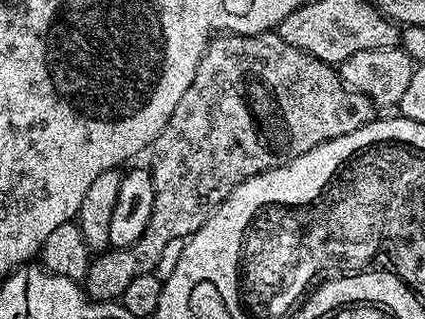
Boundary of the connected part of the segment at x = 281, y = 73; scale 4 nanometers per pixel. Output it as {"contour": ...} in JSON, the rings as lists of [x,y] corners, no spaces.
{"contour":[[[278,33],[265,35],[216,34],[208,43],[205,53],[197,65],[197,73],[193,73],[193,81],[189,85],[189,89],[185,89],[185,97],[181,97],[181,101],[177,101],[177,109],[173,109],[173,117],[169,117],[165,129],[161,129],[161,133],[149,148],[149,156],[151,155],[149,170],[153,177],[153,213],[149,225],[145,229],[145,233],[131,247],[108,249],[92,258],[91,264],[87,267],[85,280],[88,299],[92,301],[115,301],[122,297],[129,281],[133,281],[133,277],[141,277],[154,272],[155,262],[161,257],[161,249],[165,249],[165,245],[169,245],[169,241],[186,240],[197,229],[201,229],[201,225],[205,225],[207,216],[221,207],[229,197],[229,193],[233,193],[233,189],[237,189],[237,185],[241,185],[249,177],[285,165],[289,161],[301,157],[301,153],[309,153],[309,149],[317,149],[317,145],[321,145],[325,141],[333,141],[333,137],[345,137],[345,133],[353,133],[357,129],[369,125],[376,118],[377,108],[371,99],[351,90],[343,82],[338,70],[332,64],[321,61],[317,57],[289,45]]]}

